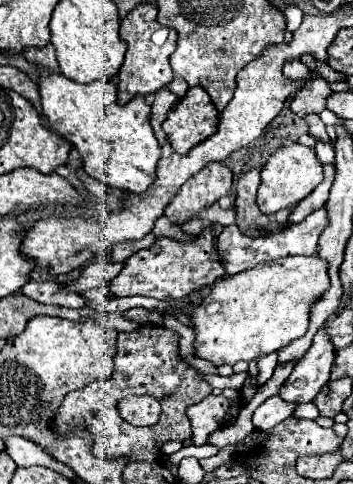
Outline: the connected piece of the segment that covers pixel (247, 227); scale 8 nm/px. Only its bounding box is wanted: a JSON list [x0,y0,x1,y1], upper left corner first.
[236,169,294,237]

